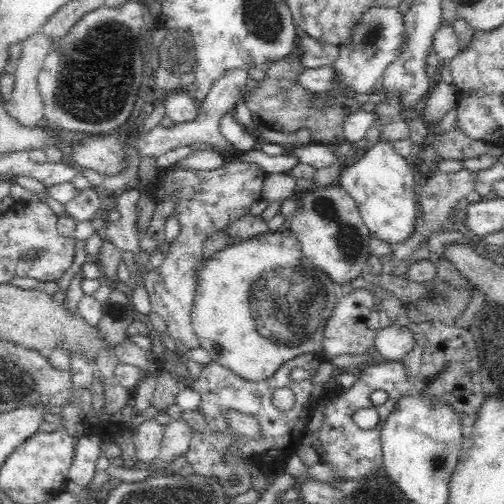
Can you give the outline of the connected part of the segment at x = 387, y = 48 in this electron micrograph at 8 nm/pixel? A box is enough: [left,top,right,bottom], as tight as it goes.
[333,7,407,94]

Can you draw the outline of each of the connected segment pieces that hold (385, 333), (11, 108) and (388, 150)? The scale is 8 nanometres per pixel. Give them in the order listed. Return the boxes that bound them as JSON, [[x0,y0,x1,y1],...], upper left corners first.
[[372,325,414,361],[4,31,53,127],[337,140,417,245]]

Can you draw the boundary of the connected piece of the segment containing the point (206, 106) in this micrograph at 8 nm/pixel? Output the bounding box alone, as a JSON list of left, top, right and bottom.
[134,69,248,160]

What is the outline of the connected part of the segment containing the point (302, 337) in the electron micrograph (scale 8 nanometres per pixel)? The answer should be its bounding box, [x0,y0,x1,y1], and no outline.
[191,226,337,382]

